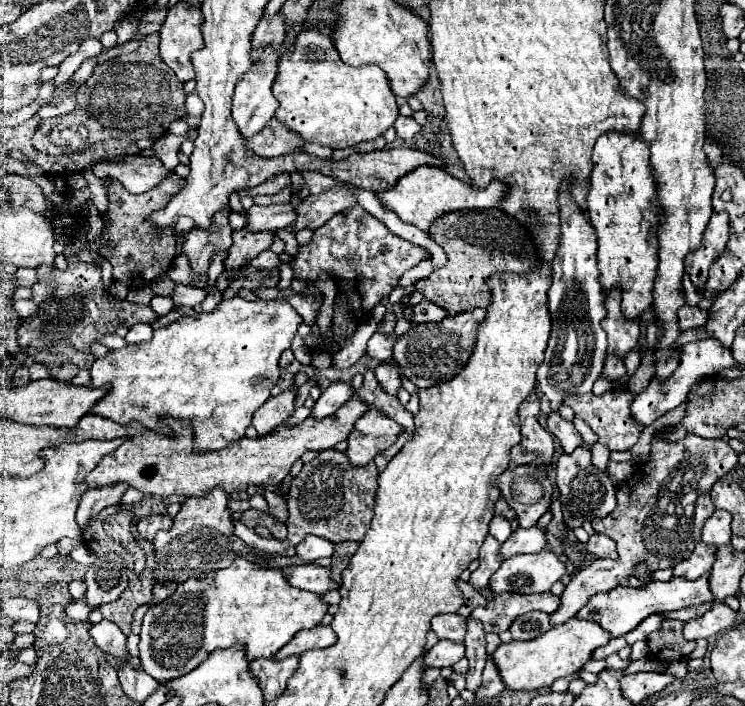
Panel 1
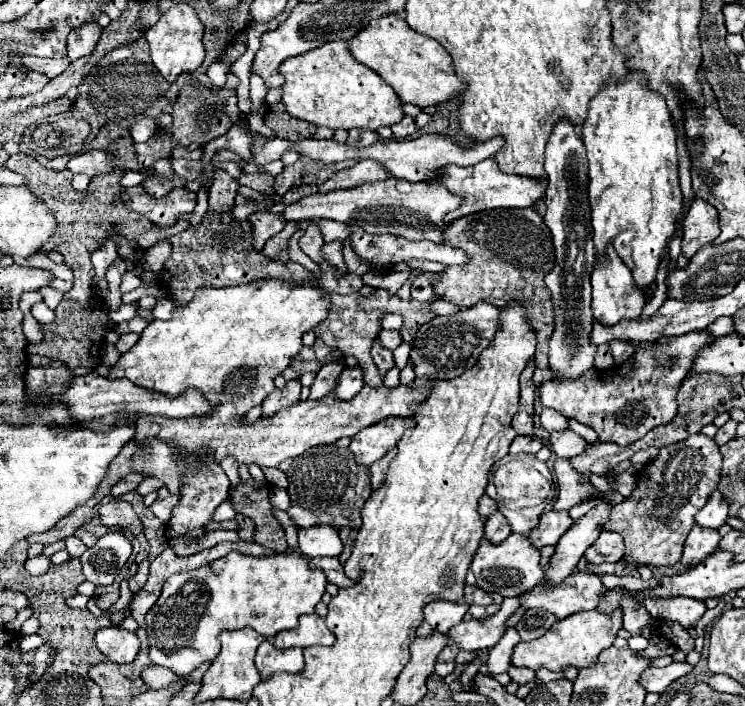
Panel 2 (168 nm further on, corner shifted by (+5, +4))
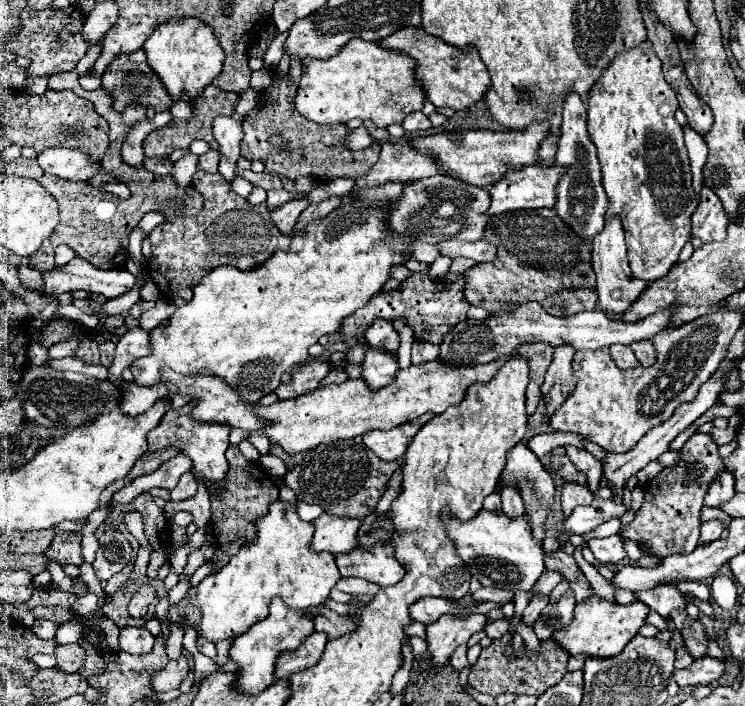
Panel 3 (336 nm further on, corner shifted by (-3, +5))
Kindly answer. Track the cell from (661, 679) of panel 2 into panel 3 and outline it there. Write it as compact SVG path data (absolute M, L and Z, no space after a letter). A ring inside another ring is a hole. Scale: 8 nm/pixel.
M702 656L696 658L688 668L684 670L676 670L670 678L680 686L698 686L698 684L712 684L714 680L718 680L724 672L724 664L718 658L710 658L710 656Z

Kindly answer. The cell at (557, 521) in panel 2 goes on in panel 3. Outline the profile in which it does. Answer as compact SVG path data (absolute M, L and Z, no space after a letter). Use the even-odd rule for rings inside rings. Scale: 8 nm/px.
M594 500L590 506L576 506L568 518L562 522L562 532L568 536L584 536L596 526L604 524L610 518L618 518L626 512L622 504L614 504L612 500Z

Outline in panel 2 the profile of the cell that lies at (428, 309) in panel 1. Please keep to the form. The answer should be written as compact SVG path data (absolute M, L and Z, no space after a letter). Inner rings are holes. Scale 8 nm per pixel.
M438 299L438 301L432 301L432 311L436 315L456 315L460 311L460 307L454 303L448 303L444 299Z

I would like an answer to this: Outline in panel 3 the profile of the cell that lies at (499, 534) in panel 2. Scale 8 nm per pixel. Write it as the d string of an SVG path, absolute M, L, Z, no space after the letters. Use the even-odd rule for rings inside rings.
M512 486L502 488L500 494L502 494L502 512L504 512L504 516L508 516L512 520L524 516L524 504L522 504L522 498L520 498L516 488L512 488Z

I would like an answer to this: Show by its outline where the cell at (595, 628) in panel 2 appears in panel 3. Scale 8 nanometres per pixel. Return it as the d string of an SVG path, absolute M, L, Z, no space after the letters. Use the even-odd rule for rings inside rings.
M592 596L576 604L576 616L566 628L562 628L560 632L554 632L552 640L560 648L564 648L570 656L576 656L576 654L586 654L588 658L618 656L624 650L624 646L636 636L640 626L644 624L648 610L650 608L642 602L622 606L610 600L604 600L600 596Z

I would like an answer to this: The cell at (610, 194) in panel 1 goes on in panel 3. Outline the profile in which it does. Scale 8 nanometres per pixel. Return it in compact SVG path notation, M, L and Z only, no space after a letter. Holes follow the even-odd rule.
M644 40L638 48L618 54L588 94L588 132L598 148L602 184L610 200L606 218L618 216L622 220L632 274L644 282L664 278L678 262L682 246L690 240L690 216L698 206L698 198L692 190L692 172L684 146L684 132L674 118L676 110L676 94L664 80L662 64L648 40Z

